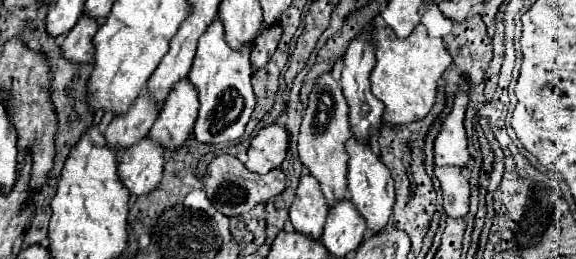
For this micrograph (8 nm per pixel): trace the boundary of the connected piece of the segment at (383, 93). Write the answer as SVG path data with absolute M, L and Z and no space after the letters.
M419 24L409 38L401 40L389 26L379 26L373 32L377 44L377 64L371 72L371 92L385 104L383 124L409 124L425 118L437 100L437 80L451 64L451 54L443 38L431 38L427 28Z

